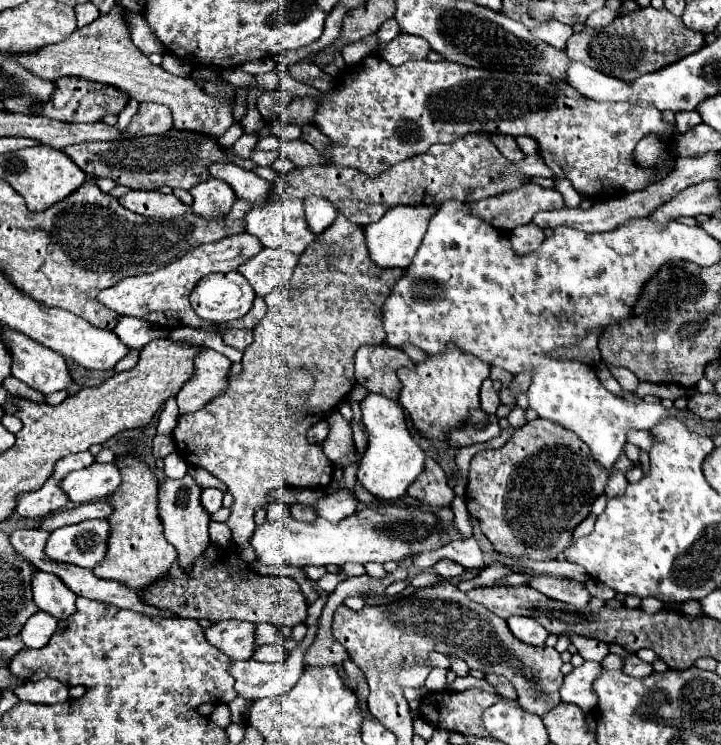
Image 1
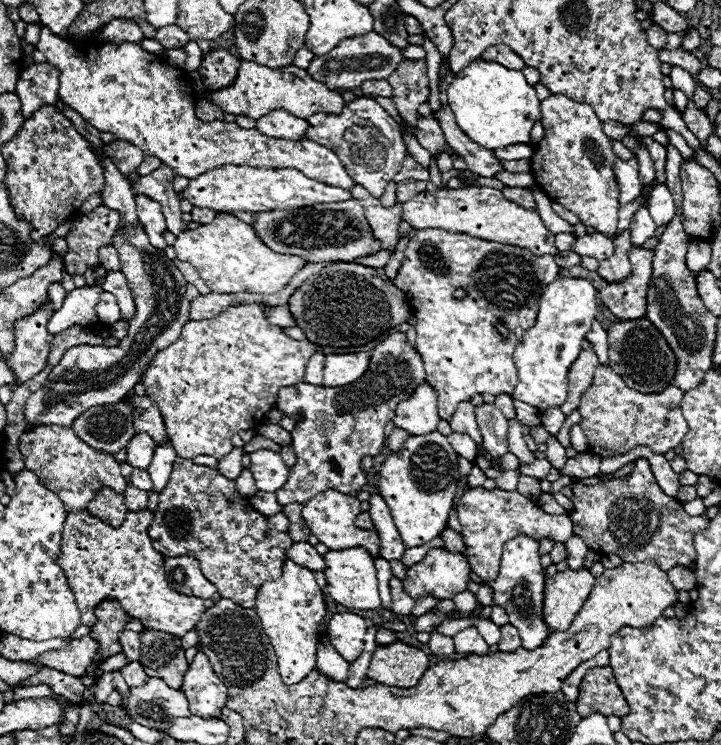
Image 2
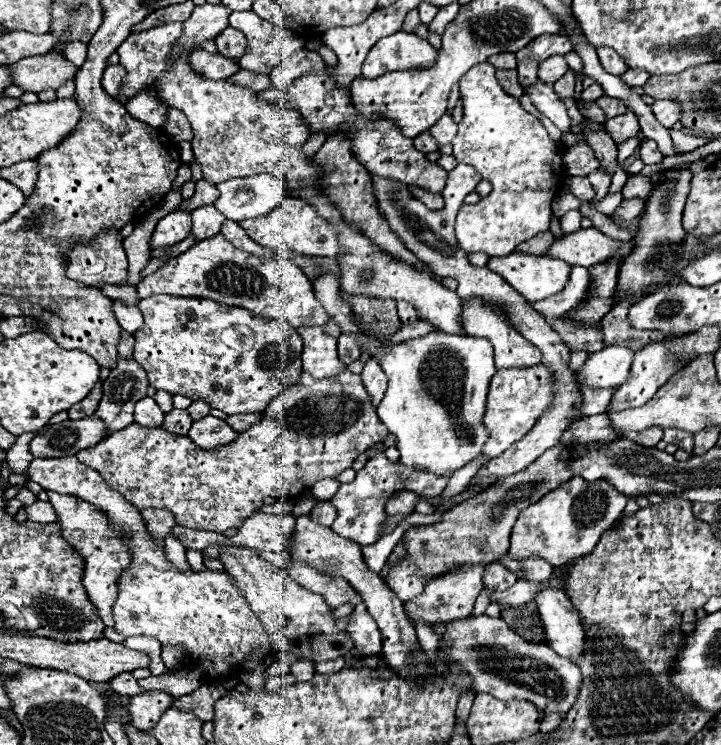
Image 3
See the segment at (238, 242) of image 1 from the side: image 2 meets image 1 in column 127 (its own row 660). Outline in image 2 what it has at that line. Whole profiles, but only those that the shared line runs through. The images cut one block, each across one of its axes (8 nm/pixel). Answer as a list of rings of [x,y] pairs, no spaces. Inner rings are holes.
[[[284,560],[284,572],[280,578],[264,582],[256,594],[256,612],[262,626],[278,654],[278,668],[284,684],[296,684],[306,678],[316,666],[316,644],[322,620],[326,616],[324,594],[314,580],[314,572]]]

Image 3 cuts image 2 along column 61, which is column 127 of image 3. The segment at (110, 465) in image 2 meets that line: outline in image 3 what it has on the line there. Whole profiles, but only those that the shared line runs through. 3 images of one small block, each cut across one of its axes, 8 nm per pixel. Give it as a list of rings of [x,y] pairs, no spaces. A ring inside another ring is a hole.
[[[342,370],[340,376],[314,380],[310,374],[302,372],[298,384],[286,388],[270,402],[258,424],[240,432],[234,442],[216,450],[198,448],[188,436],[166,432],[162,426],[146,428],[130,424],[124,430],[106,436],[96,446],[80,450],[76,458],[98,470],[104,480],[124,494],[136,508],[164,508],[170,510],[176,516],[176,522],[184,528],[222,534],[230,528],[240,528],[244,518],[262,506],[264,498],[280,499],[286,494],[298,496],[318,480],[336,478],[342,470],[350,468],[362,452],[384,442],[388,434],[388,428],[376,416],[376,408],[372,406],[372,398],[360,380],[360,374]]]

